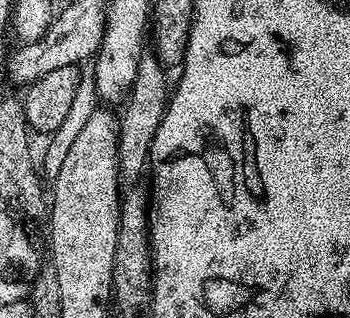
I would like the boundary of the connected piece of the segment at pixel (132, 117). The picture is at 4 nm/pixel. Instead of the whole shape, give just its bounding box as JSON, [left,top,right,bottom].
[118,54,168,186]

